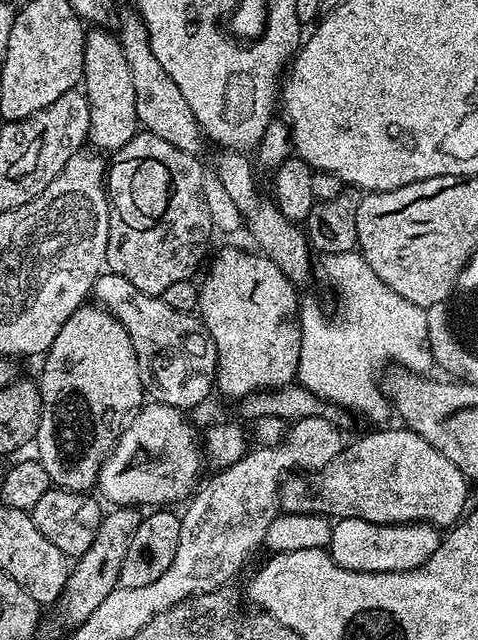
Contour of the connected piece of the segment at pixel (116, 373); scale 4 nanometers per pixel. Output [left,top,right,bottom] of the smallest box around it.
[35,302,143,492]

